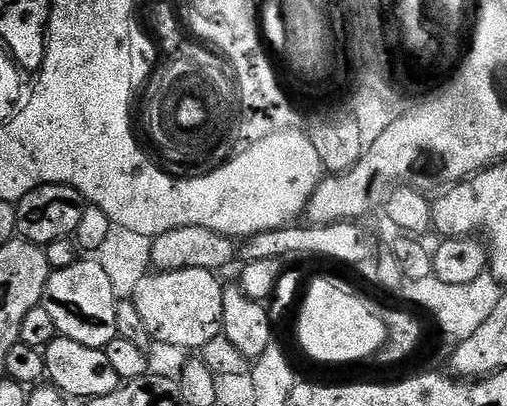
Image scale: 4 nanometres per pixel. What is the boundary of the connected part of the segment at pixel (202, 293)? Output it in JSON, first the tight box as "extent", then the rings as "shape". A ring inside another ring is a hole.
{"extent":[131,268,225,350],"shape":[[[202,268],[157,272],[142,278],[131,299],[150,337],[169,348],[200,350],[211,338],[222,335],[225,288],[217,278],[217,272]]]}

